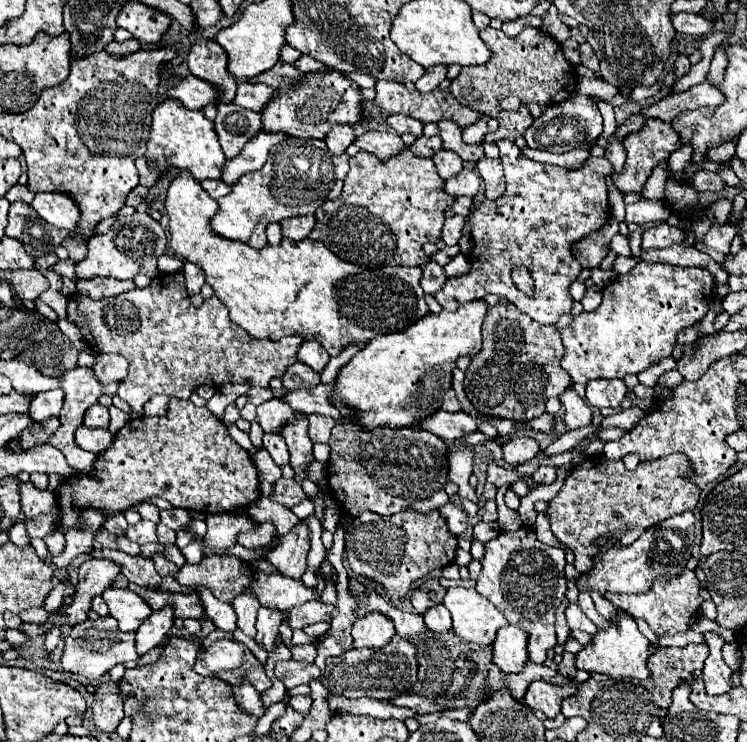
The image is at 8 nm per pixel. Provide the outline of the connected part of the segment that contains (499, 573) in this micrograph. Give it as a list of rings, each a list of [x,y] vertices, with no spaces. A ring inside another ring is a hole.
[[[522,526],[516,532],[510,532],[510,534],[502,532],[498,538],[486,542],[486,550],[484,550],[484,556],[480,562],[482,562],[482,572],[480,572],[480,578],[476,580],[476,590],[484,598],[488,598],[506,616],[506,620],[512,626],[518,626],[524,632],[528,632],[528,658],[534,664],[544,664],[546,652],[556,646],[556,630],[554,630],[556,616],[554,616],[554,612],[566,594],[564,550],[552,548],[552,546],[540,542],[530,526]]]

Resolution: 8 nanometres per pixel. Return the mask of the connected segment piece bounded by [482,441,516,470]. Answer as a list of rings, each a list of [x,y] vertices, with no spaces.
[[[486,441],[482,445],[494,454],[494,462],[496,462],[498,466],[502,466],[502,468],[506,468],[506,470],[516,470],[516,466],[504,462],[504,458],[502,458],[502,448],[495,441]]]

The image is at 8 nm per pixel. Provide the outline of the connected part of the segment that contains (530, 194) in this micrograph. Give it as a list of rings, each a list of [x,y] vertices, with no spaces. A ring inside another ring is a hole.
[[[500,140],[496,142],[500,148],[500,160],[504,164],[506,174],[506,192],[498,200],[484,200],[480,202],[470,214],[470,234],[474,240],[474,250],[470,254],[470,272],[464,276],[456,276],[446,280],[444,288],[436,292],[436,300],[444,310],[456,310],[458,304],[466,304],[472,300],[480,300],[486,294],[496,294],[500,298],[506,298],[512,302],[518,310],[526,312],[532,320],[538,320],[540,324],[556,324],[558,318],[572,308],[572,296],[570,296],[570,284],[580,276],[582,266],[572,256],[572,244],[576,240],[582,240],[582,236],[588,236],[592,232],[598,232],[608,218],[612,216],[610,204],[608,204],[608,186],[606,176],[614,172],[608,158],[588,158],[588,162],[580,170],[566,170],[554,164],[540,164],[524,158],[520,154],[520,148],[512,140]],[[514,266],[526,266],[532,272],[534,278],[534,296],[522,294],[512,278],[510,272]]]

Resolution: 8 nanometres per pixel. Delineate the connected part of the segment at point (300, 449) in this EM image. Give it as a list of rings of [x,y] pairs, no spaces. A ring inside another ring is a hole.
[[[298,416],[294,422],[288,422],[282,426],[280,432],[290,448],[290,464],[296,470],[296,480],[306,480],[304,466],[308,466],[314,456],[312,456],[312,440],[308,436],[308,418]]]

